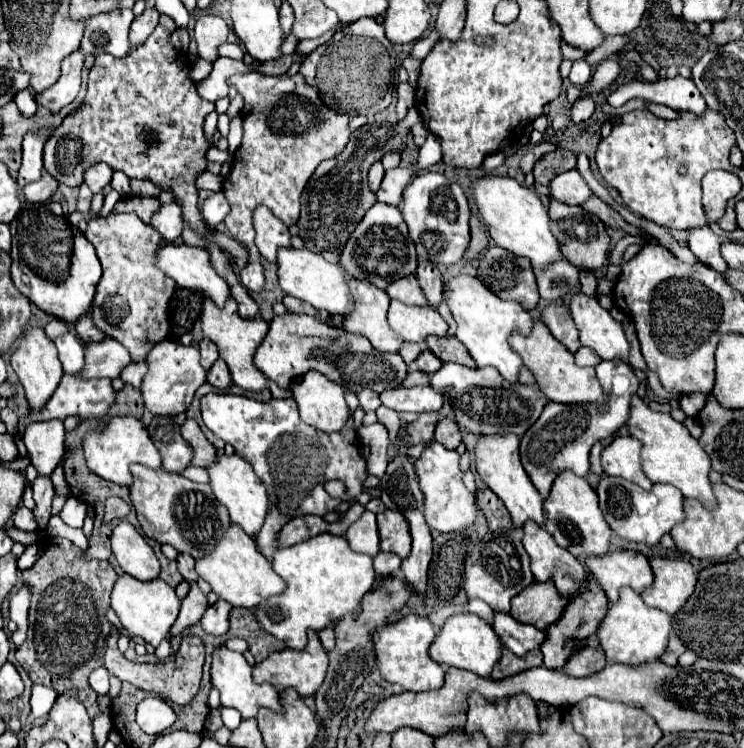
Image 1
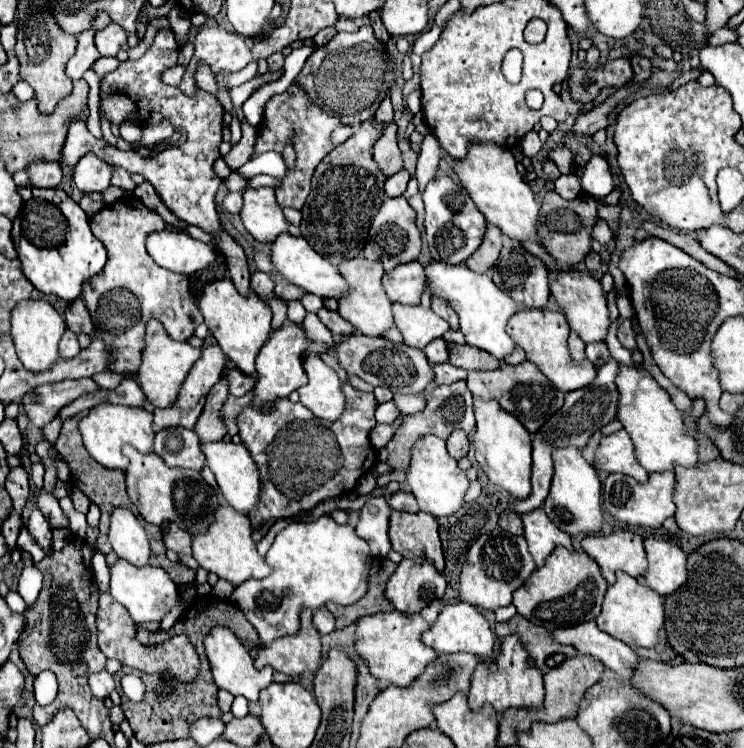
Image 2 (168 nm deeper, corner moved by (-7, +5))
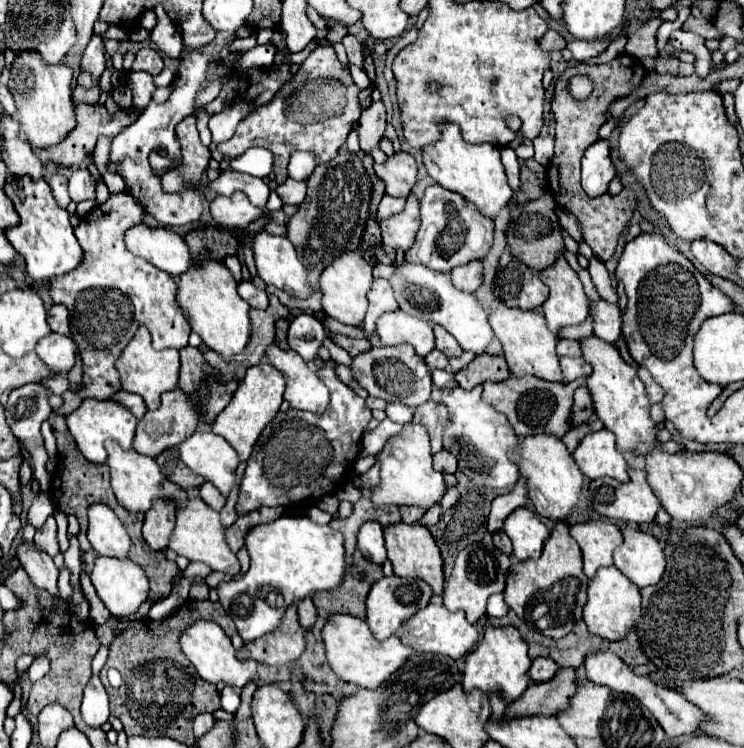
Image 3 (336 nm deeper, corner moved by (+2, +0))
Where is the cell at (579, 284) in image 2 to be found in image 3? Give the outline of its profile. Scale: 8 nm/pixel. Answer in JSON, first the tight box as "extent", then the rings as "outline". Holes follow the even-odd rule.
{"extent":[540,257,588,333],"outline":[[[558,257],[554,265],[540,271],[540,279],[550,287],[550,295],[544,301],[544,317],[552,333],[560,333],[564,327],[580,325],[588,317],[588,297],[578,273]]]}

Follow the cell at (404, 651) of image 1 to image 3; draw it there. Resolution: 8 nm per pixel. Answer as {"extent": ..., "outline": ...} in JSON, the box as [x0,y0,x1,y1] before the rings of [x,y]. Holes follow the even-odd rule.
{"extent":[322,615,414,689],"outline":[[[332,615],[322,629],[322,639],[326,645],[326,657],[332,671],[340,679],[348,683],[356,683],[358,687],[366,687],[366,689],[378,689],[386,681],[386,677],[398,671],[414,653],[410,647],[406,647],[400,641],[398,635],[392,635],[386,641],[374,639],[368,623],[352,615]]]}

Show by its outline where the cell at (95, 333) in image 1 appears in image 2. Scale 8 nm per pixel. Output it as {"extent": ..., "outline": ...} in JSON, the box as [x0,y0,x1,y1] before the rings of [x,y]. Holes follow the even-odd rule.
{"extent":[65,298,95,336],"outline":[[[77,298],[69,304],[69,308],[65,310],[65,322],[67,322],[67,328],[75,334],[83,332],[83,334],[91,336],[95,332],[93,324],[91,324],[91,318],[89,318],[89,312],[87,312],[81,298]]]}

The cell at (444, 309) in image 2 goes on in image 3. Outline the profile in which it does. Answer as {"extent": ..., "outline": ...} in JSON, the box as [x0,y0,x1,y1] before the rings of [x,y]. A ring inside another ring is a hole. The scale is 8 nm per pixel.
{"extent":[434,325,462,357],"outline":[[[434,325],[434,335],[436,335],[436,349],[440,349],[446,357],[458,357],[462,353],[460,345],[446,329],[442,329],[442,325]]]}

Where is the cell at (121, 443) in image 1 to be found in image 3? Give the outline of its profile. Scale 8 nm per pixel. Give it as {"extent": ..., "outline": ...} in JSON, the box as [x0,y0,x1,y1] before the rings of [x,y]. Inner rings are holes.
{"extent":[66,399,138,465],"outline":[[[84,399],[82,405],[70,413],[66,417],[66,423],[68,423],[68,429],[80,449],[80,453],[90,461],[90,463],[96,463],[96,465],[102,465],[106,463],[106,449],[104,449],[104,441],[112,439],[112,441],[118,441],[122,449],[132,449],[132,441],[134,441],[134,433],[136,433],[136,425],[138,425],[138,419],[126,411],[120,403],[114,403],[114,401],[98,401],[98,399]]]}

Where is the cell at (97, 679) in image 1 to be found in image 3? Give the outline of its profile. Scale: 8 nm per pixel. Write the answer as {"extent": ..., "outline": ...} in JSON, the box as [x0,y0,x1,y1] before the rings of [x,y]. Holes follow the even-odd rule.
{"extent":[82,677,110,727],"outline":[[[90,677],[88,685],[84,687],[84,699],[82,699],[82,719],[88,725],[100,727],[110,717],[108,709],[108,693],[98,677]]]}

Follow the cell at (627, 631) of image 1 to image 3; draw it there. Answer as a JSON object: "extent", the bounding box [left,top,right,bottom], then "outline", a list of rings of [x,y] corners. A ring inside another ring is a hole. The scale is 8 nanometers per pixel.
{"extent":[584,567,642,641],"outline":[[[616,567],[598,569],[594,579],[590,579],[588,601],[584,605],[584,623],[588,625],[588,631],[602,637],[604,641],[620,641],[628,635],[628,631],[634,629],[640,613],[642,613],[640,589],[632,581],[626,581],[626,577]]]}

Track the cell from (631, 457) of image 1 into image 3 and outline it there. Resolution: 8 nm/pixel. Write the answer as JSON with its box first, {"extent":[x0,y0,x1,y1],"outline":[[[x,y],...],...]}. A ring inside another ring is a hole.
{"extent":[574,429,628,483],"outline":[[[600,429],[596,433],[588,433],[574,451],[574,459],[580,471],[590,477],[612,477],[620,483],[626,483],[628,477],[628,463],[622,453],[616,451],[614,435],[608,429]]]}

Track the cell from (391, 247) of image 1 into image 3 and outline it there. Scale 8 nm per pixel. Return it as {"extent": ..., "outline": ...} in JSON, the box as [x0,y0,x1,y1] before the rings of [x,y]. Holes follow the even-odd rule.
{"extent":[374,195,420,265],"outline":[[[408,195],[408,201],[406,201],[406,207],[402,213],[380,221],[382,241],[378,245],[374,245],[374,257],[378,259],[378,263],[394,265],[394,259],[390,259],[386,249],[394,249],[394,251],[410,249],[410,243],[414,243],[418,227],[420,227],[418,201],[414,195]]]}

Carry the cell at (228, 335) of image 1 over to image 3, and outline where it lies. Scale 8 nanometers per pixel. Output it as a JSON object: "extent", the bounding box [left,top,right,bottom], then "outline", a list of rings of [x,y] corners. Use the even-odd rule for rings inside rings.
{"extent":[178,261,252,361],"outline":[[[202,261],[200,265],[192,265],[190,271],[182,273],[178,279],[178,305],[202,341],[216,351],[226,361],[232,361],[238,353],[242,353],[252,335],[250,321],[250,305],[238,295],[238,285],[228,273],[228,269],[218,261]]]}

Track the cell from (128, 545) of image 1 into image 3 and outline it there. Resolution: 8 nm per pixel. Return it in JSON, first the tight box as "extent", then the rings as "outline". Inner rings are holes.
{"extent":[88,503,130,559],"outline":[[[96,503],[88,509],[88,541],[98,551],[98,555],[106,557],[118,557],[126,559],[130,551],[130,537],[122,525],[122,521],[116,517],[116,513]]]}

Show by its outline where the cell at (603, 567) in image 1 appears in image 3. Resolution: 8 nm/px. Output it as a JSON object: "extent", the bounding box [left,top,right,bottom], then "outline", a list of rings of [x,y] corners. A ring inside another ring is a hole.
{"extent":[570,521,622,579],"outline":[[[588,521],[570,527],[570,535],[582,549],[584,555],[584,573],[588,579],[596,575],[600,567],[610,567],[612,553],[622,545],[622,531],[608,521]]]}

